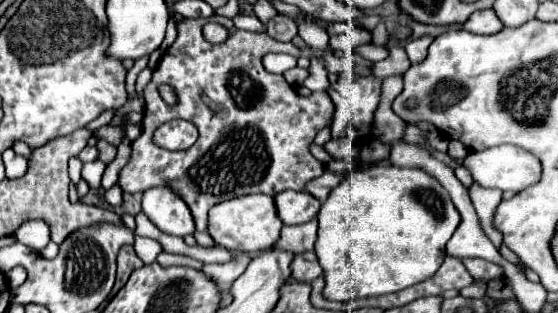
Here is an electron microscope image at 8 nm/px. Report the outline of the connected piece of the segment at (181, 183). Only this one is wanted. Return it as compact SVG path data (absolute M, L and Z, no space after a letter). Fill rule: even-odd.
M223 16L183 20L177 22L177 30L177 40L165 52L153 70L151 82L143 90L147 102L143 130L141 136L131 142L129 162L119 170L119 186L123 192L135 194L155 186L171 186L173 192L187 202L197 232L205 232L211 206L245 194L261 192L275 196L283 190L303 190L309 180L325 172L325 166L313 158L309 146L319 130L331 126L333 102L329 94L313 92L311 96L301 96L283 76L269 74L261 58L267 52L286 52L296 58L318 56L327 72L343 72L341 66L335 70L335 54L311 47L295 48L265 32L251 34L235 30L233 22ZM213 20L229 30L229 38L221 44L209 44L203 36L203 26ZM161 84L175 90L177 102L173 106L161 98ZM173 118L197 124L199 140L191 148L171 152L153 144L155 128Z

